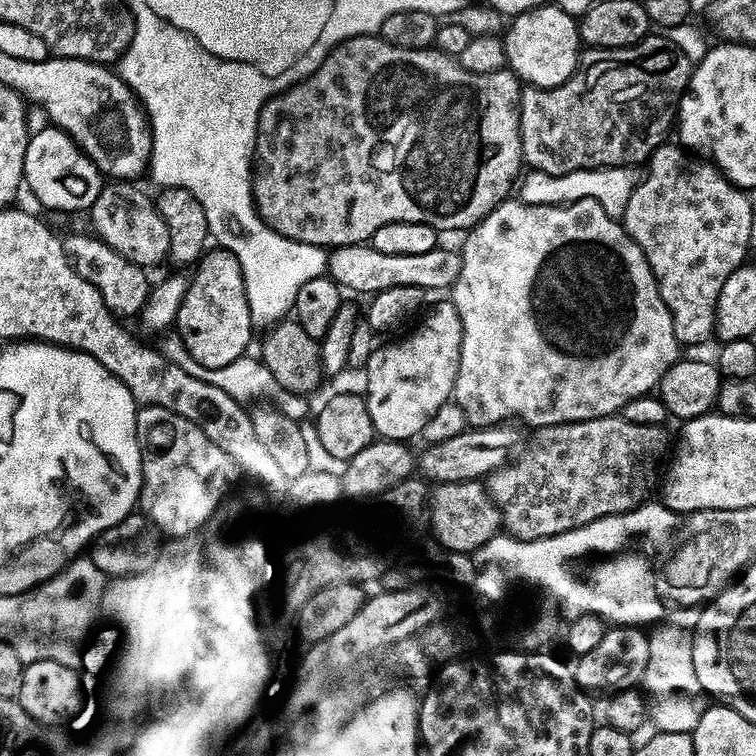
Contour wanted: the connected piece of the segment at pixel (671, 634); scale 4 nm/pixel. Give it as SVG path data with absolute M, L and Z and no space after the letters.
M676 624L670 625L669 628L664 627L657 627L653 631L657 632L648 636L650 662L646 666L642 688L650 697L650 720L653 725L657 724L660 732L691 734L706 711L706 704L696 697L701 695L702 689L698 682L698 674L694 674L692 632L679 628Z

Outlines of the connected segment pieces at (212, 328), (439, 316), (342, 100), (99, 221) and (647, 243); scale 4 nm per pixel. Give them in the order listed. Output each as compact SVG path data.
M219 246L209 247L195 262L194 270L196 273L191 273L184 301L180 303L180 309L176 315L175 331L180 331L180 340L184 343L183 351L191 354L200 368L226 366L234 358L245 355L249 351L248 343L251 342L252 331L254 331L242 270L238 266L238 258L234 258L232 251Z
M451 299L444 301L425 318L417 332L409 334L405 340L397 344L384 344L373 347L368 365L368 392L366 399L370 418L375 431L387 434L392 438L406 438L410 432L425 431L428 420L438 410L438 406L445 404L453 395L456 387L456 371L460 361L460 347L462 346L462 322L460 315Z
M379 34L370 36L355 36L349 40L344 40L330 53L324 61L320 63L318 68L305 76L302 80L297 80L295 84L279 91L275 96L269 97L264 105L260 108L258 114L258 122L256 123L256 144L254 151L254 159L252 161L252 198L256 202L256 211L264 217L264 220L272 227L273 230L282 234L291 240L298 242L306 242L307 244L318 244L321 246L335 246L338 244L359 244L368 242L372 239L372 232L382 226L386 222L394 220L406 220L414 222L418 220L426 220L429 222L437 222L436 220L445 220L454 227L463 229L465 226L477 224L483 216L490 214L490 210L494 210L497 204L501 204L503 200L509 199L511 190L517 183L518 177L522 172L522 142L520 141L520 93L522 91L522 81L515 72L511 70L501 70L498 72L475 72L468 70L466 66L462 66L459 59L454 56L448 56L445 52L441 52L439 48L433 46L430 48L407 48L406 46L394 46L389 40L384 39Z
M108 182L101 187L90 209L91 231L130 262L149 266L167 257L168 231L155 199L134 185L132 182Z
M665 142L659 148L655 148L651 156L646 161L646 167L642 175L637 179L636 186L630 194L630 202L626 202L626 210L622 217L622 223L629 236L635 240L636 245L644 251L644 256L648 259L648 264L652 272L656 275L656 285L660 288L662 298L672 315L674 322L674 334L680 339L681 345L704 344L709 339L713 339L716 331L716 307L718 306L718 296L722 294L722 286L726 283L726 278L733 274L734 270L743 265L749 258L748 243L752 240L752 200L745 189L732 183L711 160L701 158L691 151L685 150L679 143Z

